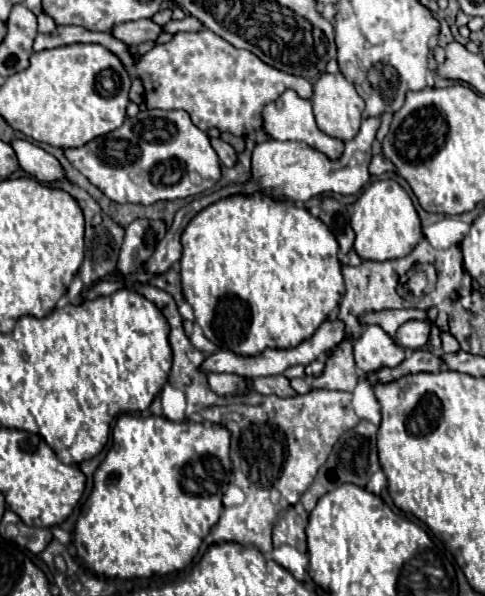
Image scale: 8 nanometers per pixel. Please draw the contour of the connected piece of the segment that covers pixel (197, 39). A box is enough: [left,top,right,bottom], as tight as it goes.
[33,26,311,136]

